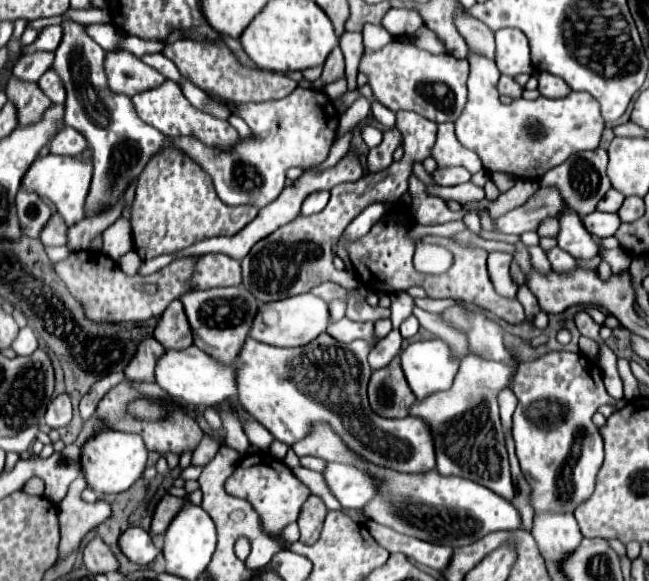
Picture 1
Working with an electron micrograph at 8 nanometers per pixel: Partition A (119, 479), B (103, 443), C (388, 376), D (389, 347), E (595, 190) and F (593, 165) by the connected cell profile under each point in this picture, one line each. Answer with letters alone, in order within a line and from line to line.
A B
C
D
E F

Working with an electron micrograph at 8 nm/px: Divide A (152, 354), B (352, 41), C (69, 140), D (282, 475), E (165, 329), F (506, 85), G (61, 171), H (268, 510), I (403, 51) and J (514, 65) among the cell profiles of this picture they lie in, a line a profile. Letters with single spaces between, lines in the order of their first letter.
A
B
C
D H
E
F
G
I
J

